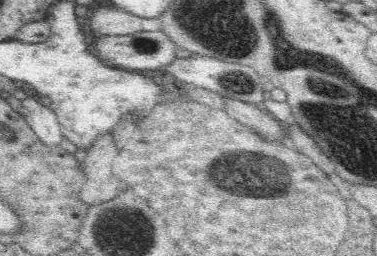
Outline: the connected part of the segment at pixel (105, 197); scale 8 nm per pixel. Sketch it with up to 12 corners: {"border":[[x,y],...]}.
{"border":[[110,133],[88,151],[86,185],[88,207],[120,193],[112,173],[118,149]]}

